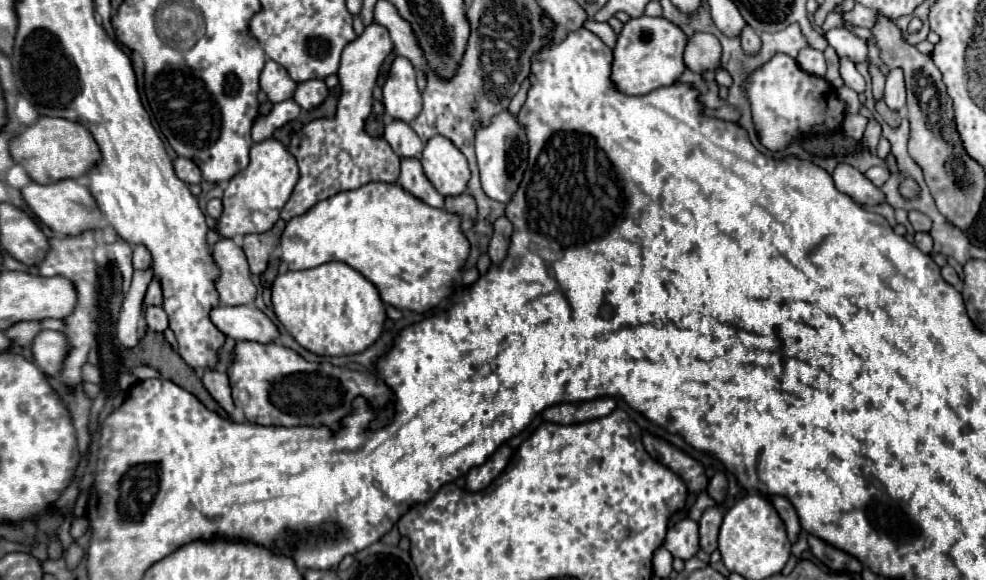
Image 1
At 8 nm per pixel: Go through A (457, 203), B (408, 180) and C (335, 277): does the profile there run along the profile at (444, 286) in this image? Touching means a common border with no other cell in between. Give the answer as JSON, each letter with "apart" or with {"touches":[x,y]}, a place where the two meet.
{"A":{"touches":[456,214]},"B":{"touches":[418,197]},"C":{"touches":[350,267]}}

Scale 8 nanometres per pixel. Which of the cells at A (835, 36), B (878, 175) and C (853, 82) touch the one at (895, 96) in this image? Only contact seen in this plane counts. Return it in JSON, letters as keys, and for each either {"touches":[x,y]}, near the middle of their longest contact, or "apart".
{"A":"apart","B":"apart","C":"apart"}

